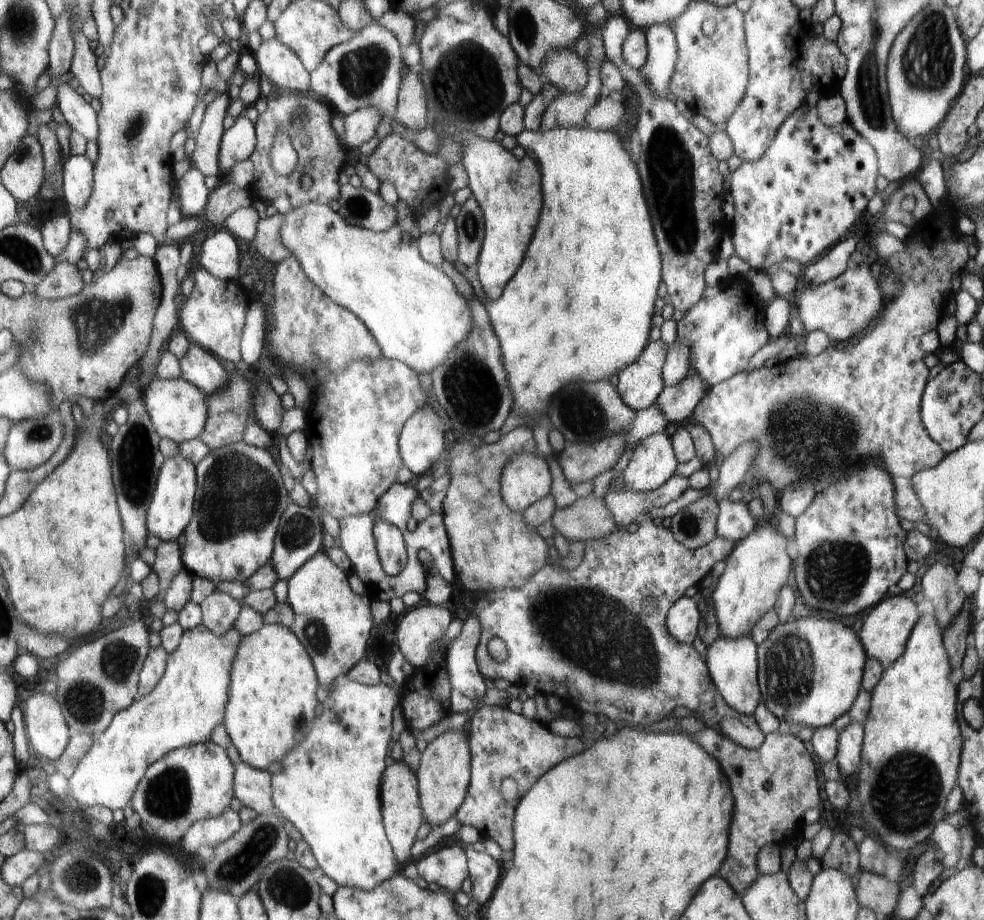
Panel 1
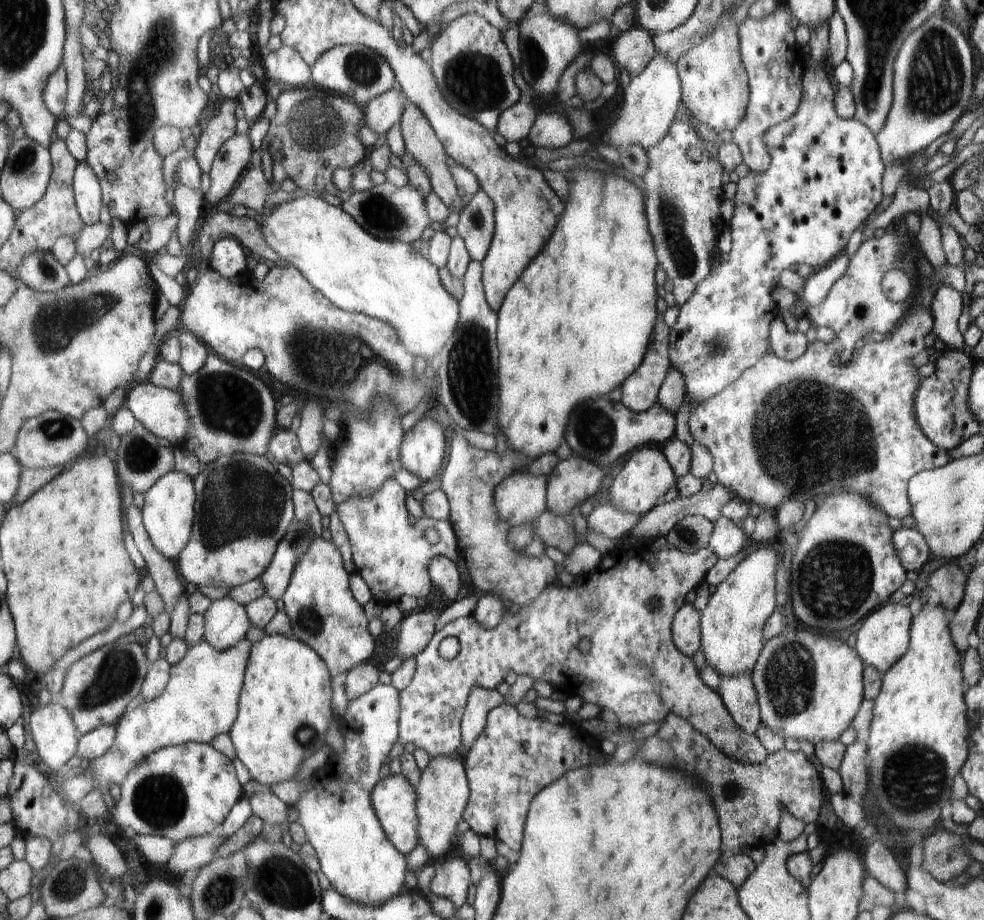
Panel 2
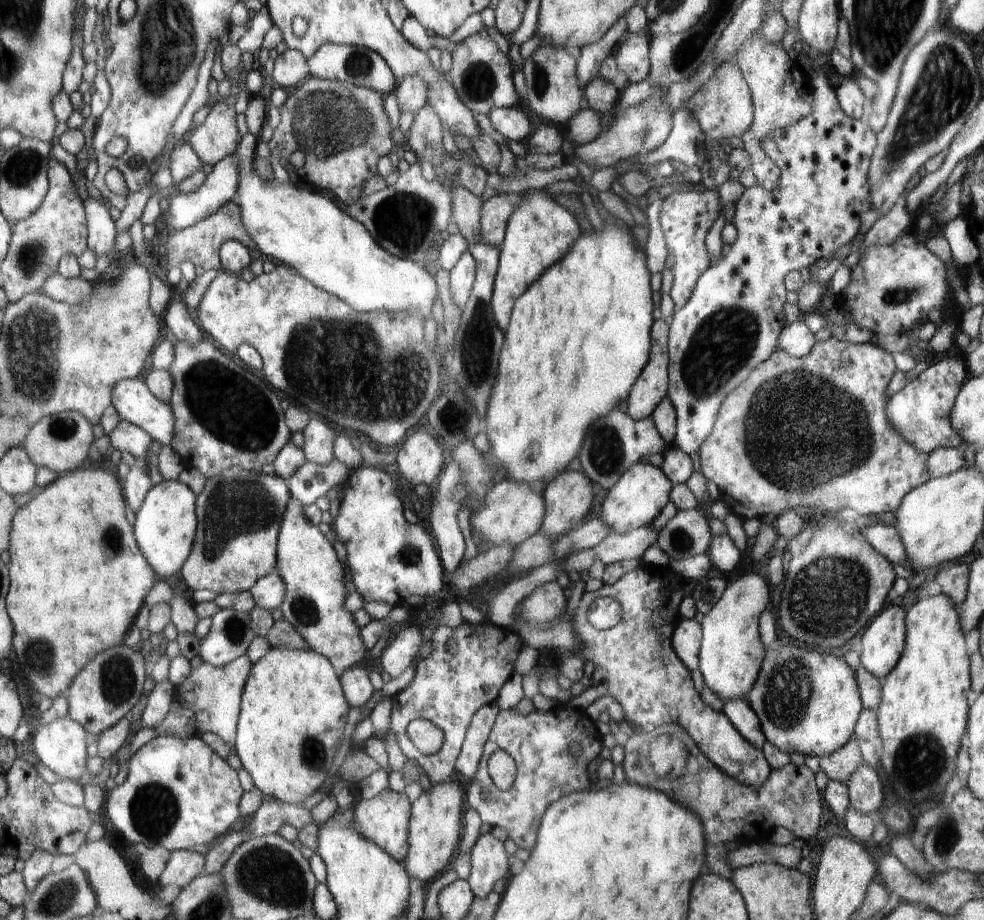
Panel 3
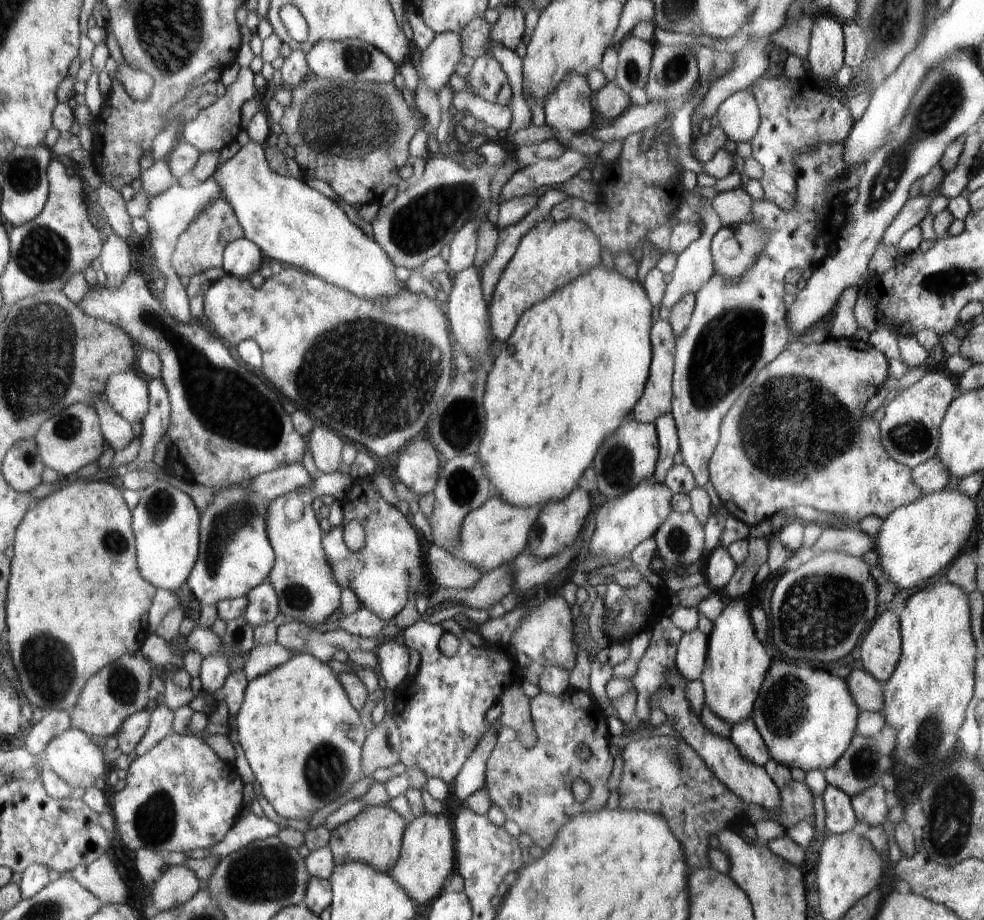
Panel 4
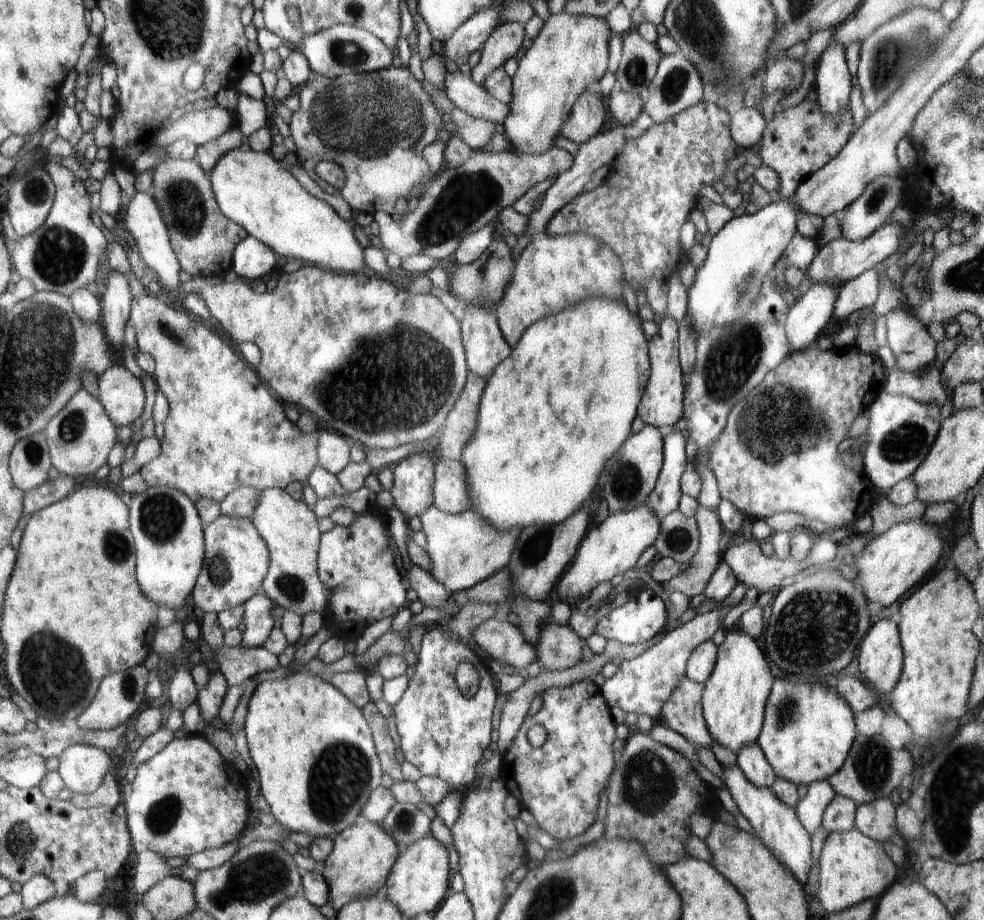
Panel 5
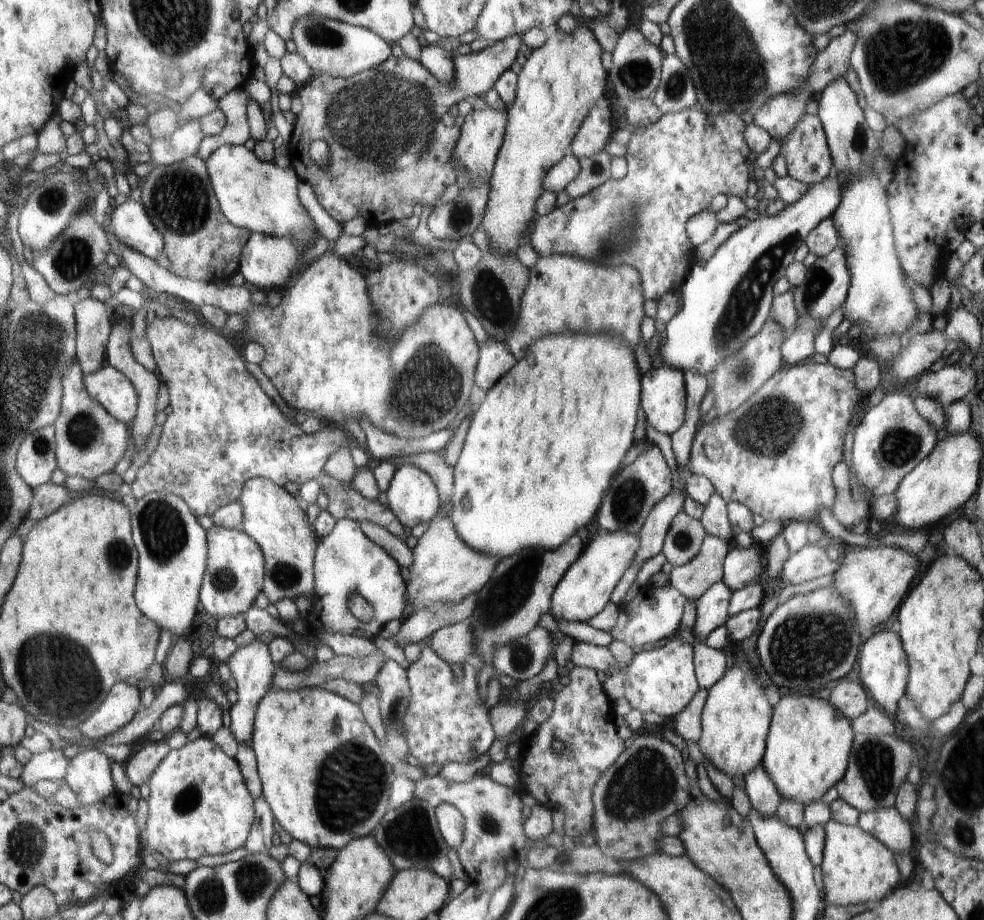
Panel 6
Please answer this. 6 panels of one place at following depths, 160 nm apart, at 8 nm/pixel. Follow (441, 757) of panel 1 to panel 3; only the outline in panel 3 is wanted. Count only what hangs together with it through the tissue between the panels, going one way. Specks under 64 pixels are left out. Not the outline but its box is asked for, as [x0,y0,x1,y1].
[405,783,462,888]

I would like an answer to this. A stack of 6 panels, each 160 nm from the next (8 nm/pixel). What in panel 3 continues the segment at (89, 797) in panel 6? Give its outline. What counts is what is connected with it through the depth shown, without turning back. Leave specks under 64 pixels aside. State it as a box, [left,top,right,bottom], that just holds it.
[32,715,93,781]

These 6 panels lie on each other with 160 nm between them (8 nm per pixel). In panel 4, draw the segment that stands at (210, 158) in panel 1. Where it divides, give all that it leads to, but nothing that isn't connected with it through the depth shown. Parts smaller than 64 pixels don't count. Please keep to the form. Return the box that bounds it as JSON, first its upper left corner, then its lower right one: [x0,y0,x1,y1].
[182,67,257,153]

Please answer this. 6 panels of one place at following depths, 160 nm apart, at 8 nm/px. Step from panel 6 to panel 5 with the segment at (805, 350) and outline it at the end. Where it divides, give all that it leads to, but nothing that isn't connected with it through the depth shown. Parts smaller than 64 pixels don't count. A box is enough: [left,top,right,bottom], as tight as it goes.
[787,282,840,350]

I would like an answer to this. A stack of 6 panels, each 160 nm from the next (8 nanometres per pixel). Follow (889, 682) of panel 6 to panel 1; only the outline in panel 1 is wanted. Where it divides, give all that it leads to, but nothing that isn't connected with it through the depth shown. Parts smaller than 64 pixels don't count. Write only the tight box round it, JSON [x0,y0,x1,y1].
[858,591,920,668]

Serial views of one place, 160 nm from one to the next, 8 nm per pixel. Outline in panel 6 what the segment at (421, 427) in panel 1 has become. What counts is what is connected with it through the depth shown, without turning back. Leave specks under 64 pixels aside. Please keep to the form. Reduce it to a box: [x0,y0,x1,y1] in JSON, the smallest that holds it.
[387,462,441,531]

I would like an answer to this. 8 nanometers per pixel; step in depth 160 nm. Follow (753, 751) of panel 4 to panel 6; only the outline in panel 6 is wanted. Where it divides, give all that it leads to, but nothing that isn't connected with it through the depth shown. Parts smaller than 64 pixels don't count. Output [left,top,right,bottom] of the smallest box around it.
[744,764,782,816]

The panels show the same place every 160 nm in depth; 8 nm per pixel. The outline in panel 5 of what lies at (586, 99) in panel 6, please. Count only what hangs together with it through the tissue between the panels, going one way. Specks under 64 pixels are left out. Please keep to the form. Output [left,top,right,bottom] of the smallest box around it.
[504,12,612,154]

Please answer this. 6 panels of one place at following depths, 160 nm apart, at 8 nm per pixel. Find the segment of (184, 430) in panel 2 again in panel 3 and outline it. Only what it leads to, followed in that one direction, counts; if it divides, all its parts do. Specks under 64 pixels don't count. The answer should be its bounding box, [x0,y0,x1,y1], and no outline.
[114,379,175,445]

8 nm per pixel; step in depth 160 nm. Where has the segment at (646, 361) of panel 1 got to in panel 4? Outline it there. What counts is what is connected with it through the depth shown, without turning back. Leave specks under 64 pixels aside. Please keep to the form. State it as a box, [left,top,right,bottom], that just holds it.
[632,319,675,423]

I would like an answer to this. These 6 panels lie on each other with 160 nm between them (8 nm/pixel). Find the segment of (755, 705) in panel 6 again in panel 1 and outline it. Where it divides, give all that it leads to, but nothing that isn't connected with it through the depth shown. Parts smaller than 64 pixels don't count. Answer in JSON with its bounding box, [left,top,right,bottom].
[712,522,792,637]

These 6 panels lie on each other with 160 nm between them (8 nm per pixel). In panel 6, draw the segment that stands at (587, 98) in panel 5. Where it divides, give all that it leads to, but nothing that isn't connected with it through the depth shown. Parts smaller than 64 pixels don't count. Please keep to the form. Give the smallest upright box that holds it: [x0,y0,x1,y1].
[569,100,612,158]

